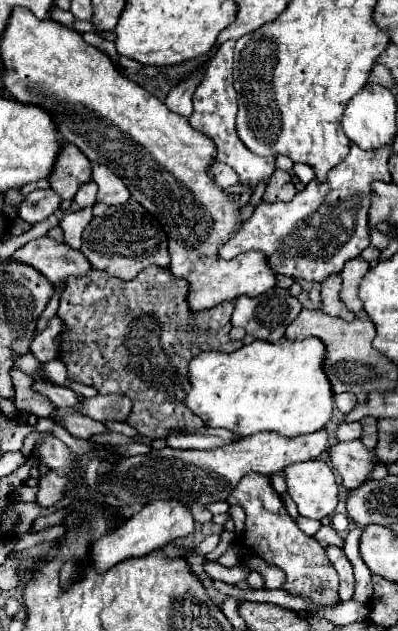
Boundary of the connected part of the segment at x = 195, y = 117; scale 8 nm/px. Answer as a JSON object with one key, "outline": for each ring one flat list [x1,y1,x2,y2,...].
{"outline":[[226,41,218,47,216,55,206,61,206,65,202,67,202,83,196,87,192,101,194,101,194,113,190,115,190,125,204,133,206,137,210,137,216,145,216,161,220,163,228,163,242,185,250,185,256,187,260,181,268,181,274,173,274,159,262,159,250,151,246,151,246,145,238,139,236,135,236,91,232,87,232,49,234,49,234,41]]}

